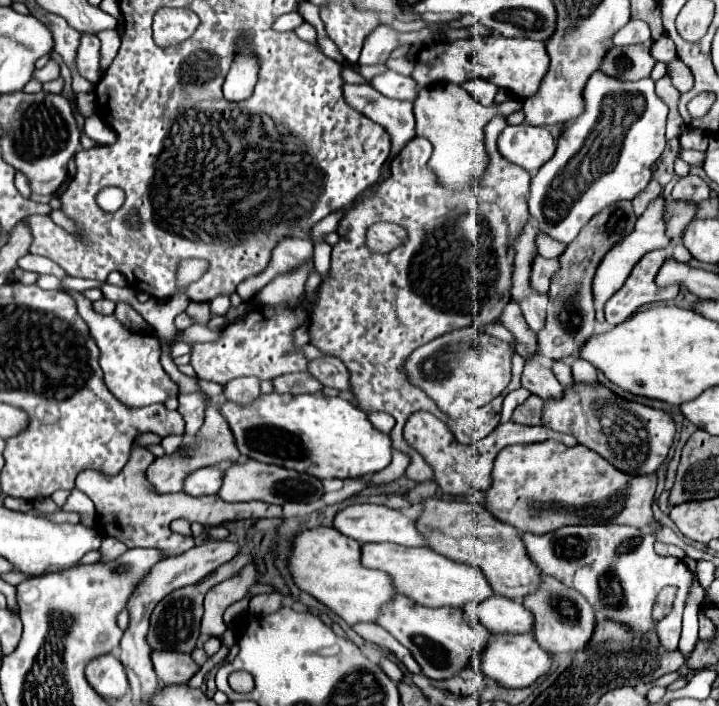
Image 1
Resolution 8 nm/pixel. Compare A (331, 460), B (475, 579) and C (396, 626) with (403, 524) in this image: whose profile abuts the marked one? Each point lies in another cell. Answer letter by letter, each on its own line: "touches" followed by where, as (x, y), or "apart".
A: apart
B: touches (406, 545)
C: apart

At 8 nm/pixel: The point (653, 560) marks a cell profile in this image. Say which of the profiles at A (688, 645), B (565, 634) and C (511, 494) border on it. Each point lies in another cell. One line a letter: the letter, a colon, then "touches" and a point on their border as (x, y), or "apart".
A: touches (683, 614)
B: touches (574, 590)
C: touches (587, 524)

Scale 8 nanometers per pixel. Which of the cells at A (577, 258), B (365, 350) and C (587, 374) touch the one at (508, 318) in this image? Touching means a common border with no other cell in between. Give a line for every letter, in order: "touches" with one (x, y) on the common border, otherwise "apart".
A: touches (537, 342)
B: touches (504, 309)
C: apart

